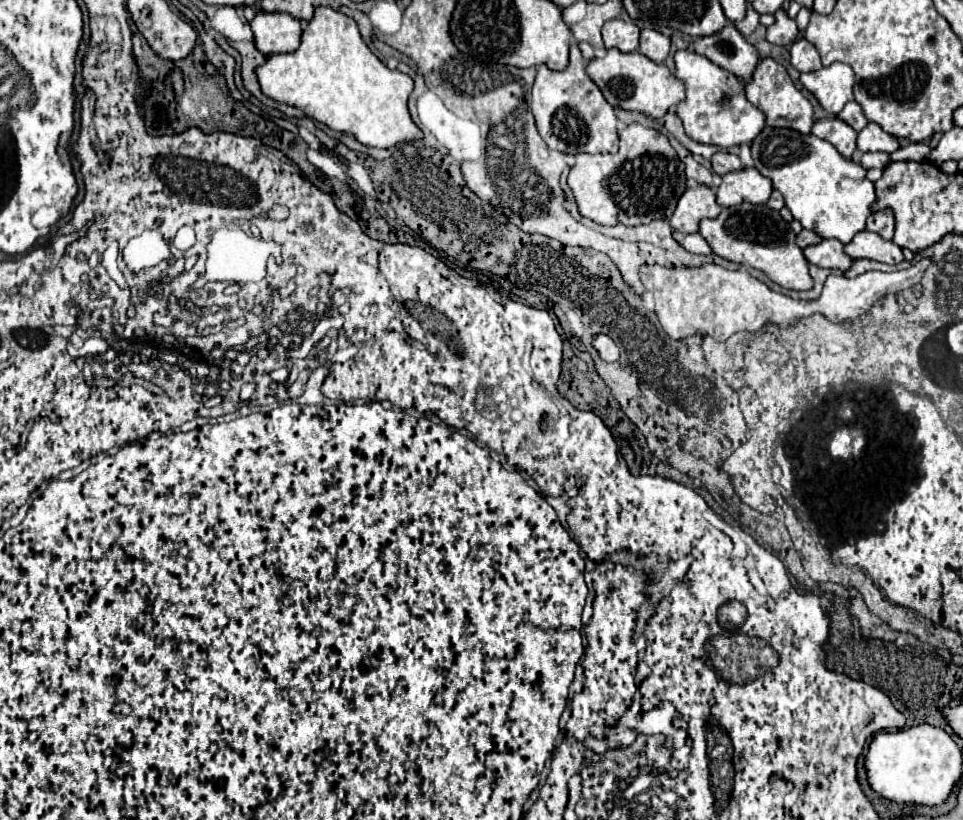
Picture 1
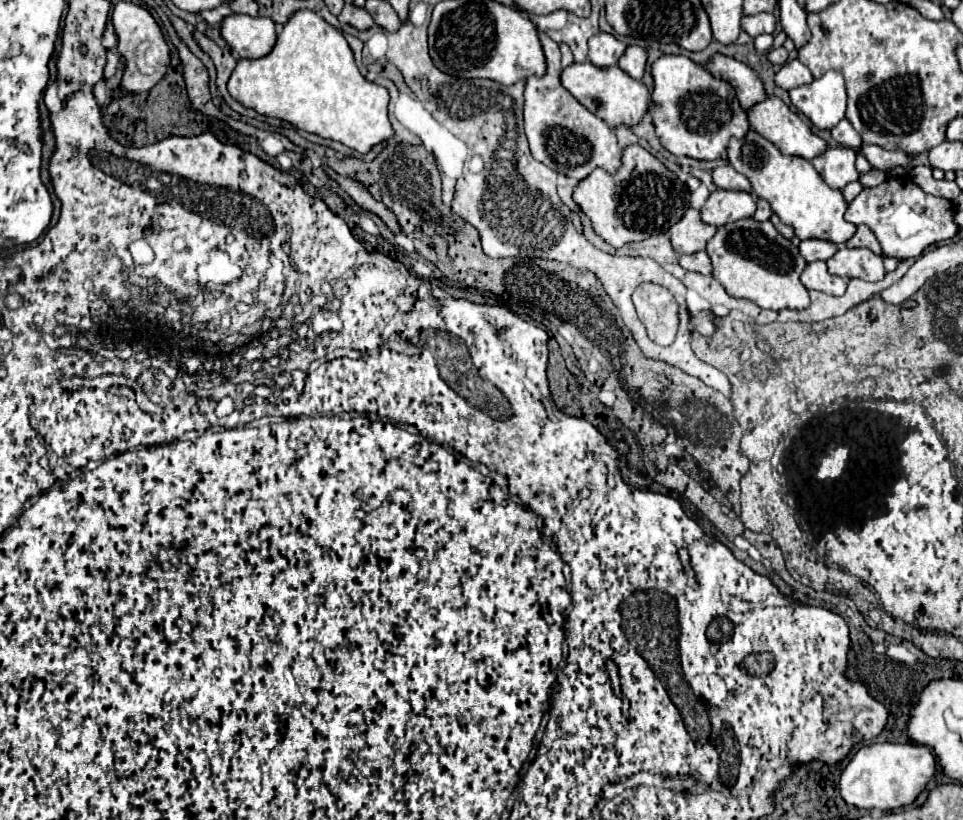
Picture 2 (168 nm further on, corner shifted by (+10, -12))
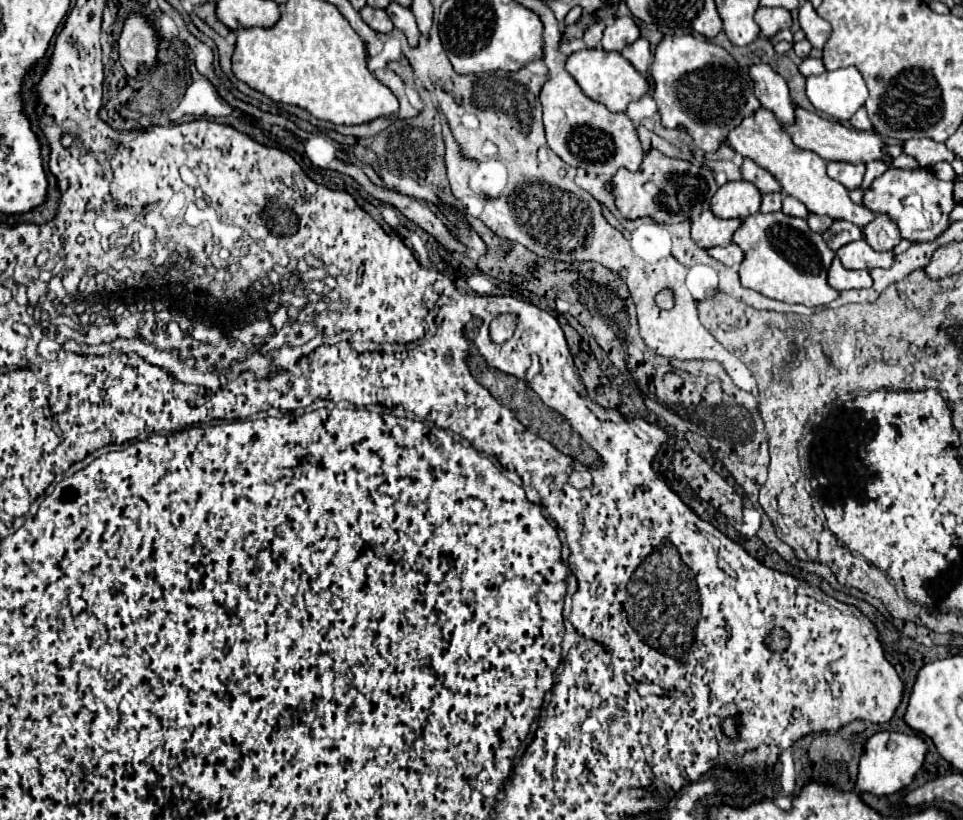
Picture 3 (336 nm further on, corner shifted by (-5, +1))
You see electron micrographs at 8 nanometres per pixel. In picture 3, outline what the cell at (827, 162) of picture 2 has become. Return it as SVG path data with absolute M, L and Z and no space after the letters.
M840 161L828 163L828 177L842 183L848 191L860 187L864 171L866 171L866 165L850 165L850 163L840 163Z

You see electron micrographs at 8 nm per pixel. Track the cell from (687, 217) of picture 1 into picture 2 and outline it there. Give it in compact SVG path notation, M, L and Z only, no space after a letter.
M687 208L685 216L669 228L669 240L677 254L693 254L705 250L707 240L717 232L711 224L705 224L699 216L699 210Z

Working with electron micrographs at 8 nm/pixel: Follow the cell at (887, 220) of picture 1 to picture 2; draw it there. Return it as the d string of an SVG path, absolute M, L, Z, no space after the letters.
M859 226L857 228L855 236L847 242L847 248L869 248L875 254L881 254L881 246L879 246L875 234L867 226Z

